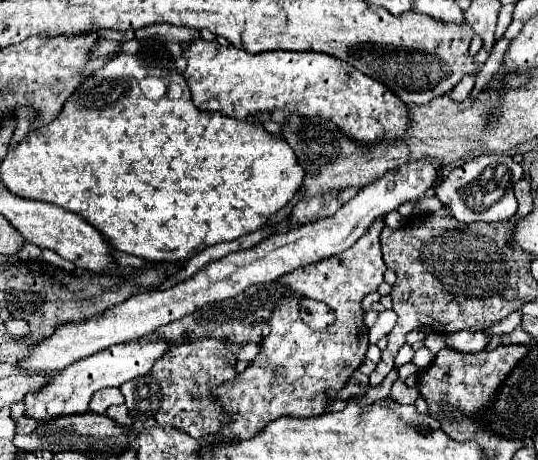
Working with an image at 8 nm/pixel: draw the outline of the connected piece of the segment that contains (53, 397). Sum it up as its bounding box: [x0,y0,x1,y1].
[24,341,168,423]

